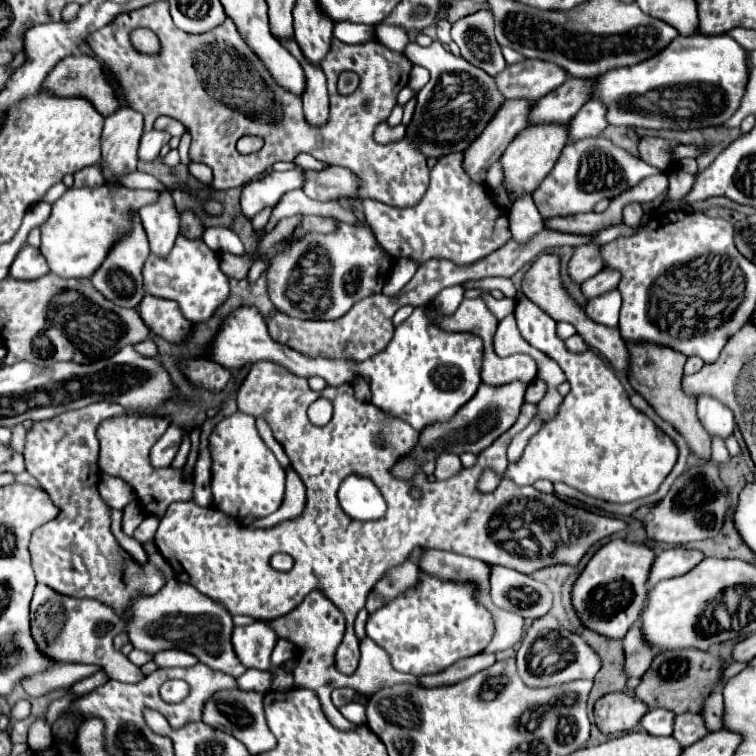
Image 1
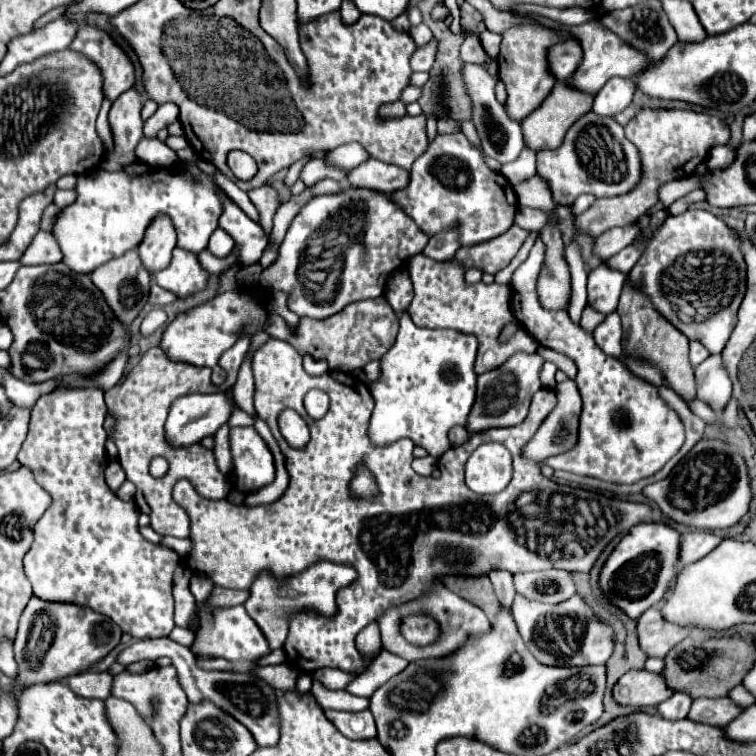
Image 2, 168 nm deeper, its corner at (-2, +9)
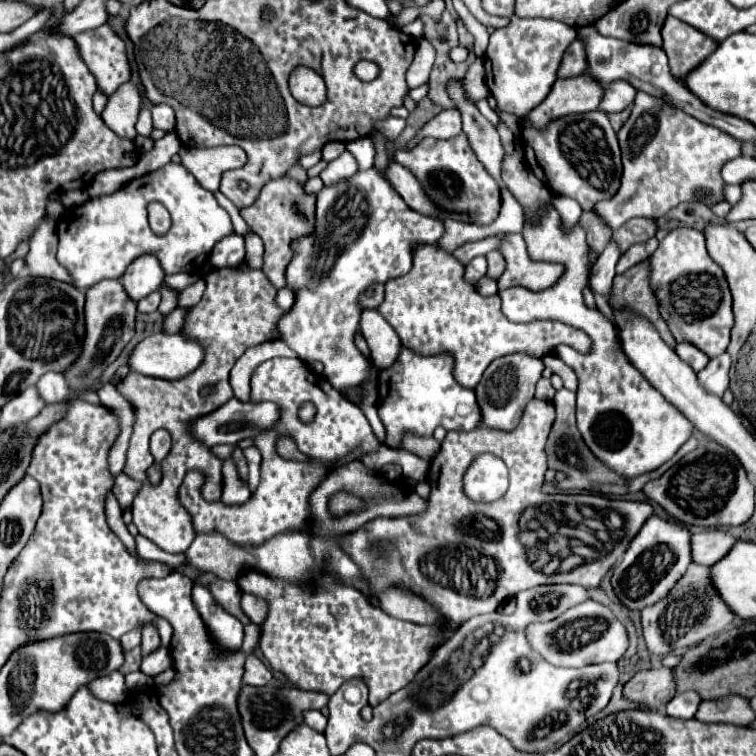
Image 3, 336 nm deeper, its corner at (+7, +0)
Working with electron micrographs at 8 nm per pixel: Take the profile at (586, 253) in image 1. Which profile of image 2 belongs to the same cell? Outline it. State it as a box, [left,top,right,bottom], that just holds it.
[595,224,641,260]

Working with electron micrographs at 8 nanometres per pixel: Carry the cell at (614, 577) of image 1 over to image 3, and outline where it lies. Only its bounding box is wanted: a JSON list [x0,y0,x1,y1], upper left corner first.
[610,515,692,611]

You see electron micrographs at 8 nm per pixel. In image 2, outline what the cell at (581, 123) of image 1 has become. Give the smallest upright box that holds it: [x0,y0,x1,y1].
[591,78,637,116]

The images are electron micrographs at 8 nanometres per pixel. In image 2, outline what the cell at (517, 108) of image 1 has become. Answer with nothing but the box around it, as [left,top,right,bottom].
[497,22,563,122]

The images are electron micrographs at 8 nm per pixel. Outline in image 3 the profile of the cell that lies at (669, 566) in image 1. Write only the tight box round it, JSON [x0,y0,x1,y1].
[692,529,734,567]

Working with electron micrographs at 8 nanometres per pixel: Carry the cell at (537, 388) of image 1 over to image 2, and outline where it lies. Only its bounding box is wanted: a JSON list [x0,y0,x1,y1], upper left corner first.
[541,362,556,388]

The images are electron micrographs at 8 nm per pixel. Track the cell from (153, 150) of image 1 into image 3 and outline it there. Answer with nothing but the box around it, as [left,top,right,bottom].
[152,105,174,131]

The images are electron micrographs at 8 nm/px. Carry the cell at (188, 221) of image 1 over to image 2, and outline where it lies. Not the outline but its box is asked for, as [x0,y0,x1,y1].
[53,162,223,274]

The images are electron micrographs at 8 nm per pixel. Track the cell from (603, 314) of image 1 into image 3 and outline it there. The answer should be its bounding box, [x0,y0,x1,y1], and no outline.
[588,243,620,297]

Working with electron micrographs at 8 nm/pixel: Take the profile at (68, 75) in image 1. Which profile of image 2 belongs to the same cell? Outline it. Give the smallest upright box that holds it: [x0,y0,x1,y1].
[71,26,135,102]

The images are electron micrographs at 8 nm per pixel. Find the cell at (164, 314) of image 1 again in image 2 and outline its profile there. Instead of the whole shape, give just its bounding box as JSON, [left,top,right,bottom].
[149,284,177,306]

